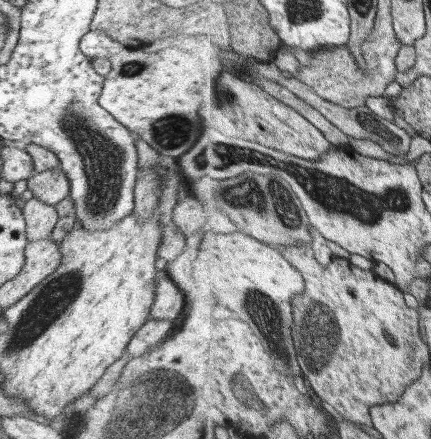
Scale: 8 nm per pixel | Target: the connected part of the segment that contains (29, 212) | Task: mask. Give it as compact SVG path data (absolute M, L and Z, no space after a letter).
M36 197L25 202L23 213L28 241L49 238L59 219L54 205L44 204Z

